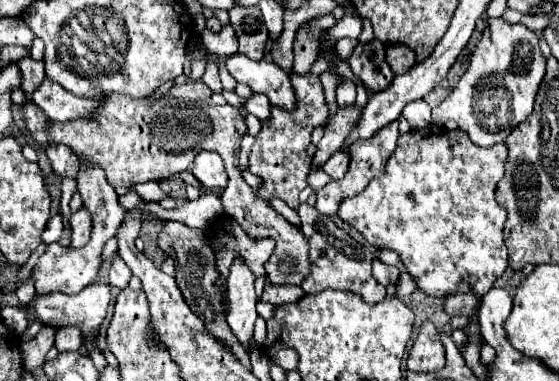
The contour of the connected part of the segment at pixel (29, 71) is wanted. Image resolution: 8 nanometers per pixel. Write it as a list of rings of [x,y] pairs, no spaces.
[[[28,55],[28,57],[18,59],[18,63],[20,63],[20,73],[24,73],[22,89],[24,89],[26,97],[30,99],[32,91],[34,91],[34,89],[40,85],[40,81],[44,79],[44,63],[42,63],[42,61],[32,59],[30,55]]]

